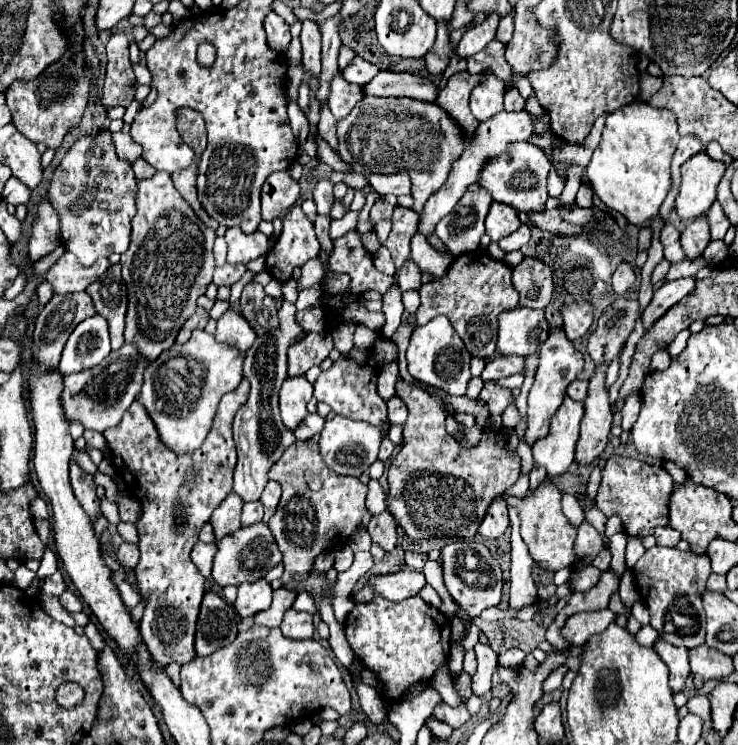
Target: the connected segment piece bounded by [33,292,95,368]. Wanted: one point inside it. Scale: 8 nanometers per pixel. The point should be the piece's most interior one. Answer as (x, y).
(63, 312)

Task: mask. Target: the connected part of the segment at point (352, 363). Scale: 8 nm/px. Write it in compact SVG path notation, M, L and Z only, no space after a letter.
M353 348L349 354L343 354L329 370L319 374L317 382L313 384L315 388L313 396L319 402L329 404L335 414L381 428L381 422L387 420L387 406L377 394L377 376L379 376L379 366L371 362L371 350L359 352L357 348Z

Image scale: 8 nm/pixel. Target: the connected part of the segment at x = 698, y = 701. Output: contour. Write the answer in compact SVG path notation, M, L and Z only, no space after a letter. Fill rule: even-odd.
M693 696L689 702L687 702L687 706L689 706L689 712L691 714L699 714L701 718L703 718L703 722L707 722L707 724L711 724L711 706L709 700L707 700L707 696Z

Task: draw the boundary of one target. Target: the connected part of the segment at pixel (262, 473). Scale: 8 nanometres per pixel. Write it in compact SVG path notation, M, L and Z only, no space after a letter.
M283 302L279 308L279 330L271 330L265 338L257 338L253 346L245 354L243 376L251 384L249 400L237 410L233 420L233 440L237 446L237 468L235 468L235 484L233 490L245 500L259 500L265 484L269 482L267 472L275 464L275 460L291 446L295 438L291 430L287 430L279 416L279 388L287 378L287 348L291 340L299 336L303 328L295 322L295 310L291 302Z

